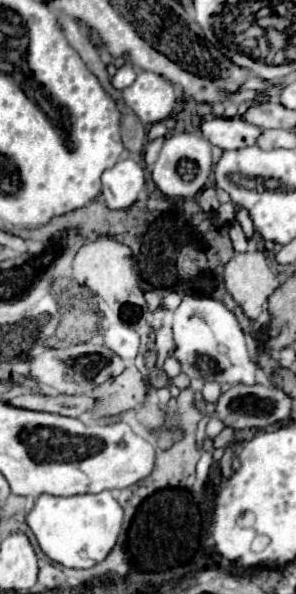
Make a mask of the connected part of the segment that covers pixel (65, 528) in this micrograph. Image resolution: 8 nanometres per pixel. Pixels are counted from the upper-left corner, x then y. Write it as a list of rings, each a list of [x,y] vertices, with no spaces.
[[[110,491],[84,493],[74,497],[40,495],[26,523],[38,539],[40,549],[56,563],[70,569],[90,569],[104,561],[120,535],[124,511]]]

